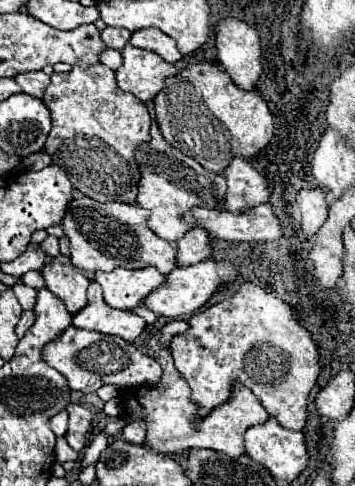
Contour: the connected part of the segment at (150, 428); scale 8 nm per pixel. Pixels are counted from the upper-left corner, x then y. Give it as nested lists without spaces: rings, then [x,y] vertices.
[[[162,331],[152,333],[150,339],[146,339],[138,347],[138,351],[158,359],[162,367],[162,379],[158,379],[158,383],[150,383],[144,387],[120,389],[118,399],[122,405],[122,417],[126,419],[126,423],[144,421],[146,423],[144,445],[158,453],[180,453],[192,447],[208,447],[214,451],[222,451],[232,459],[238,459],[244,453],[244,441],[242,441],[244,431],[252,425],[264,423],[268,419],[266,409],[262,407],[262,403],[258,403],[258,397],[248,387],[242,387],[242,383],[234,381],[230,399],[226,403],[214,407],[214,411],[210,411],[206,417],[196,417],[198,405],[190,399],[190,385],[186,383],[186,379],[182,379],[182,375],[178,375],[170,343],[162,343],[160,335]]]

